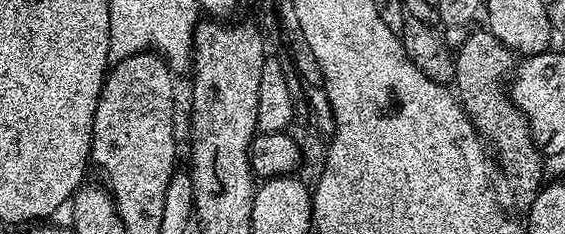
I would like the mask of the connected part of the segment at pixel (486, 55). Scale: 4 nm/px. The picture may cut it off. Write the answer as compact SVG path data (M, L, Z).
M488 28L480 29L474 34L466 33L464 40L456 47L455 90L464 105L466 114L473 122L473 127L495 155L500 177L501 174L505 177L505 182L513 193L514 204L521 209L521 212L525 212L528 211L529 205L533 203L546 181L547 162L544 157L541 159L543 150L535 144L533 134L529 130L528 118L513 103L510 91L507 89L507 79L514 69L513 51L506 48L499 40L495 40L495 36Z

